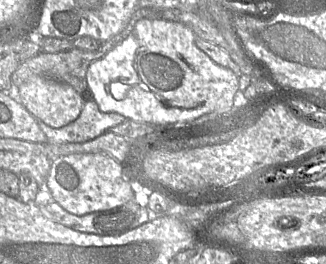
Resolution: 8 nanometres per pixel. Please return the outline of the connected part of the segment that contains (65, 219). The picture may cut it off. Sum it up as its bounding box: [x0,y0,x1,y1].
[40,201,152,235]

